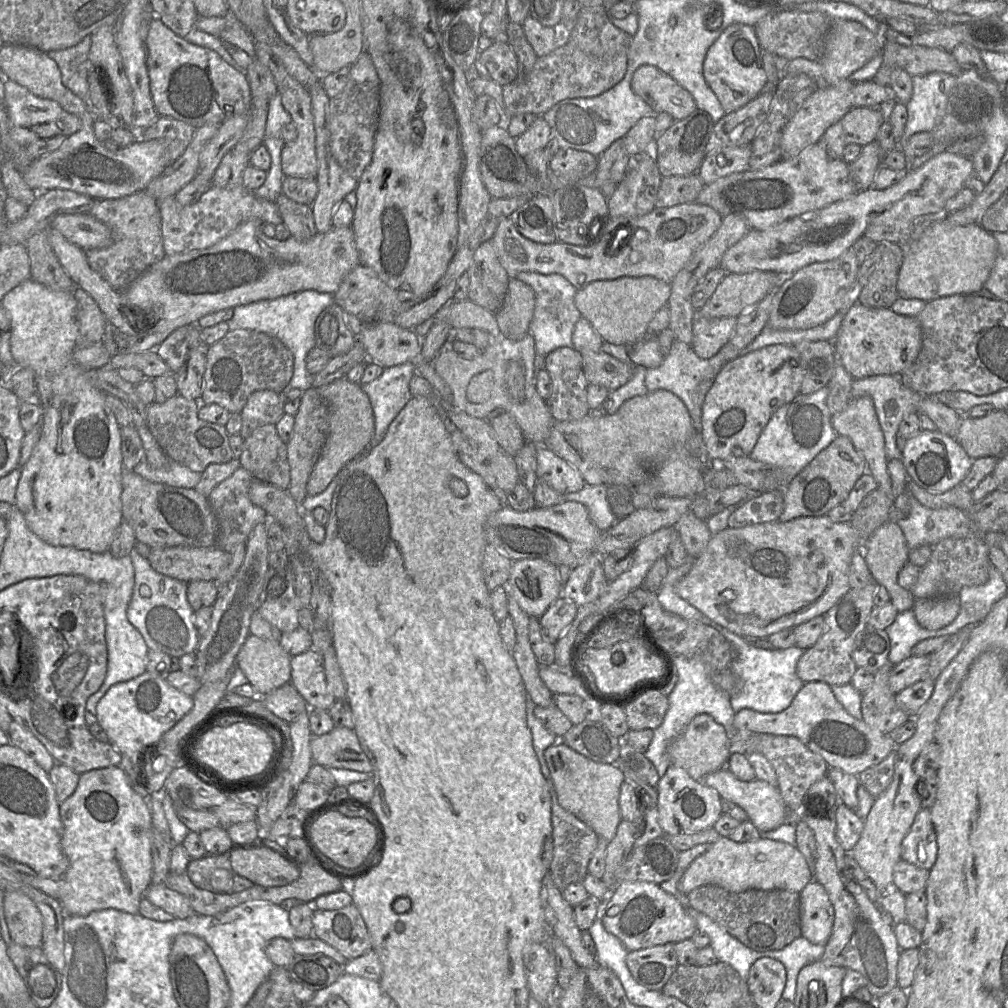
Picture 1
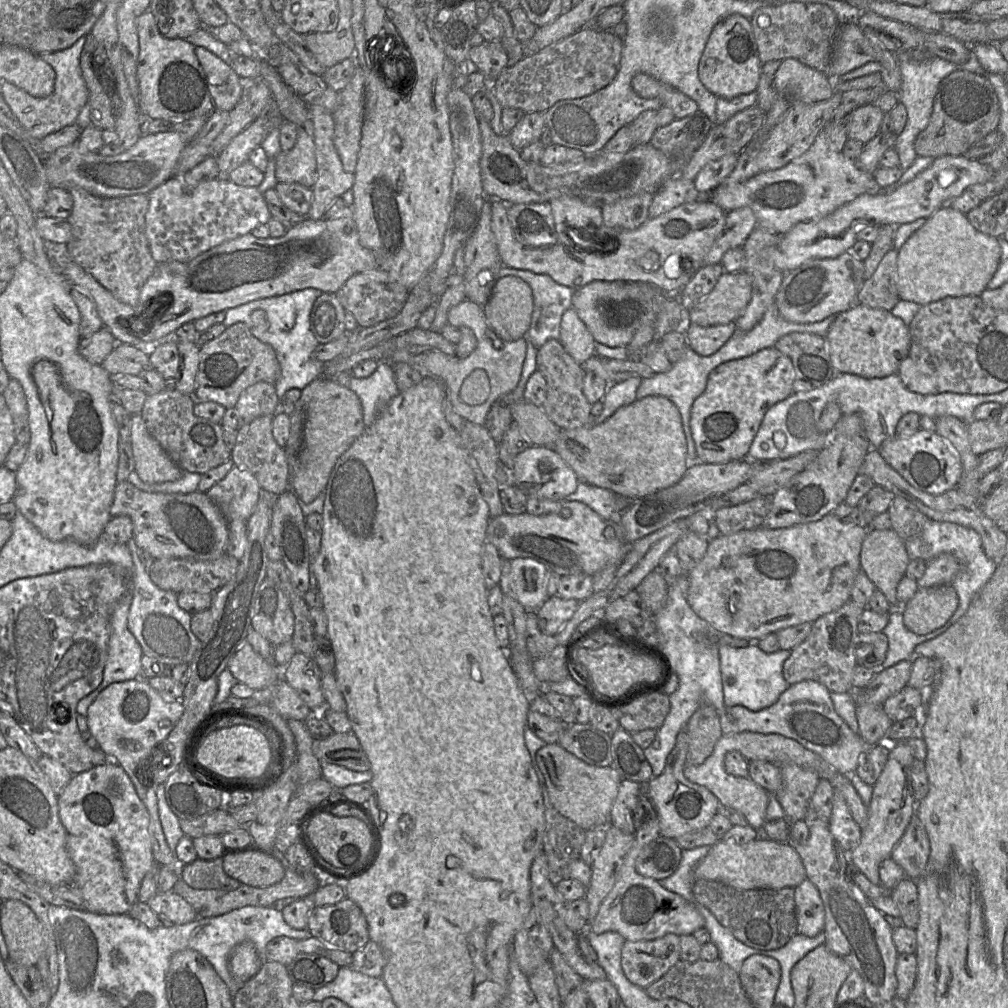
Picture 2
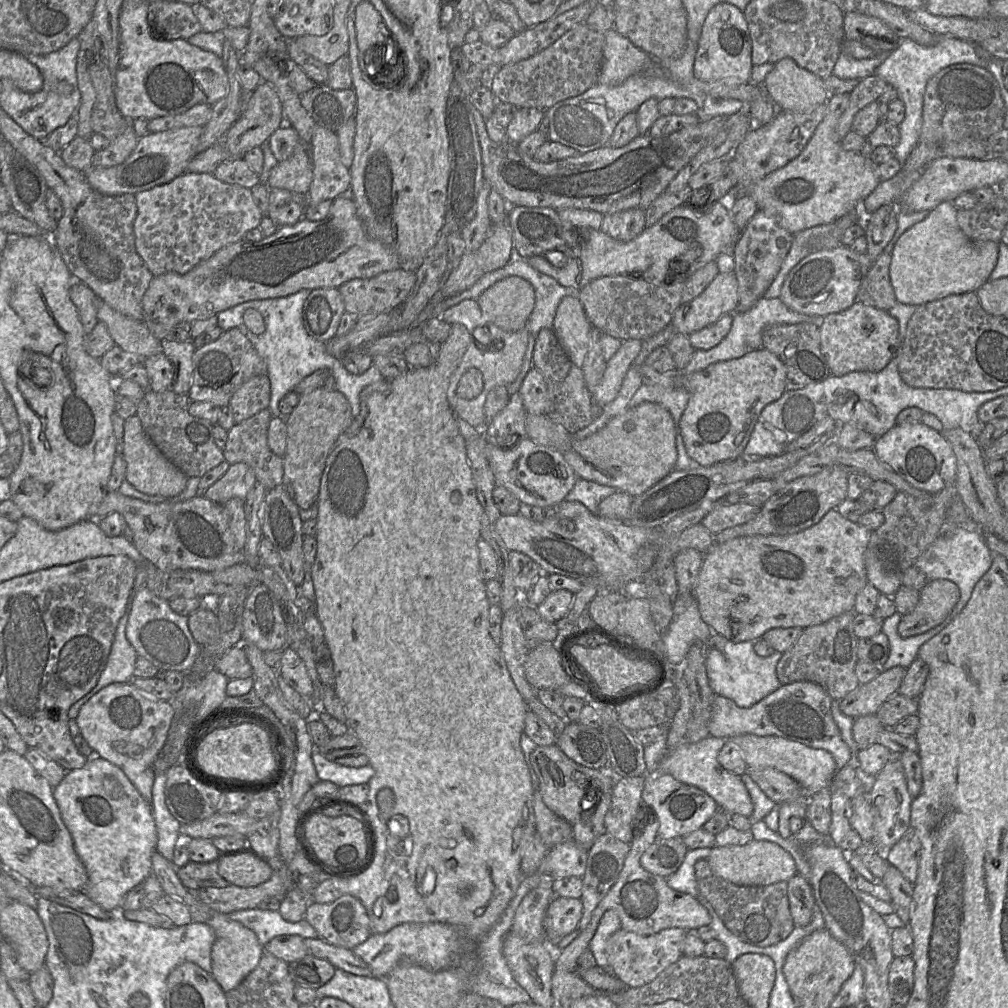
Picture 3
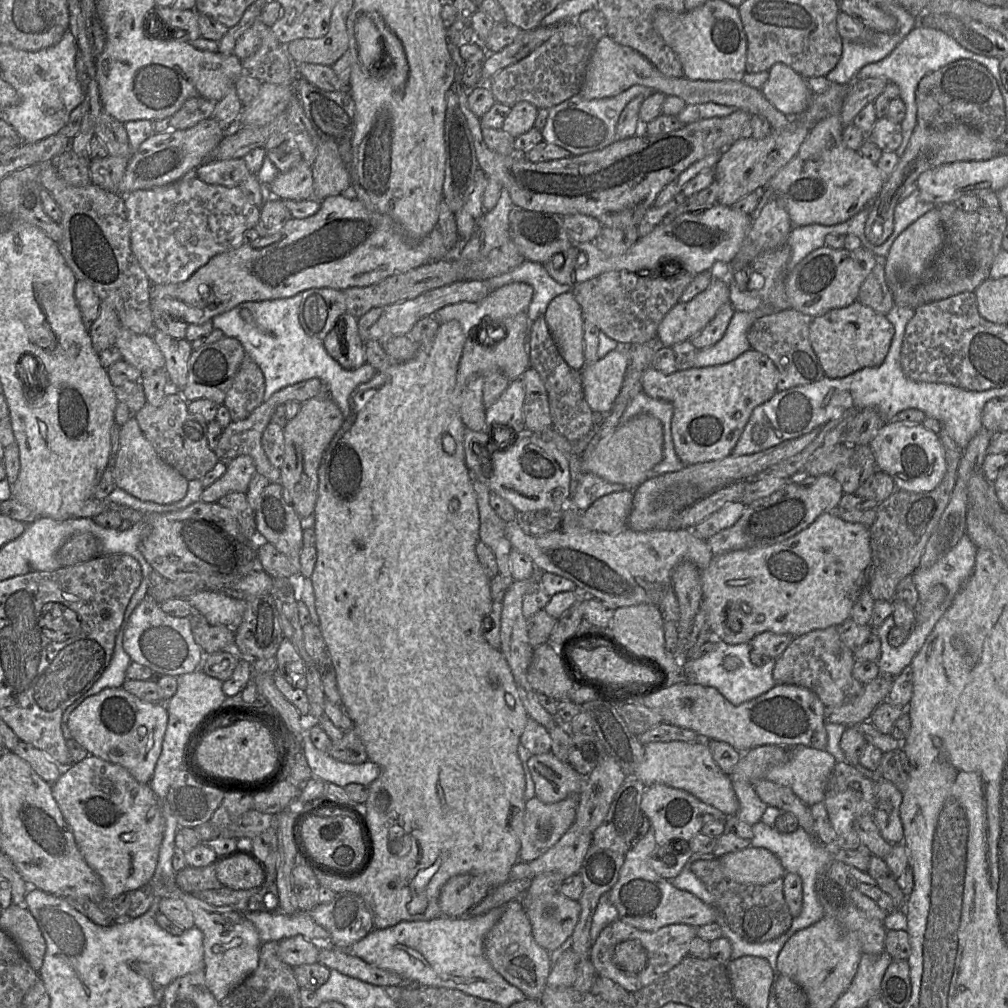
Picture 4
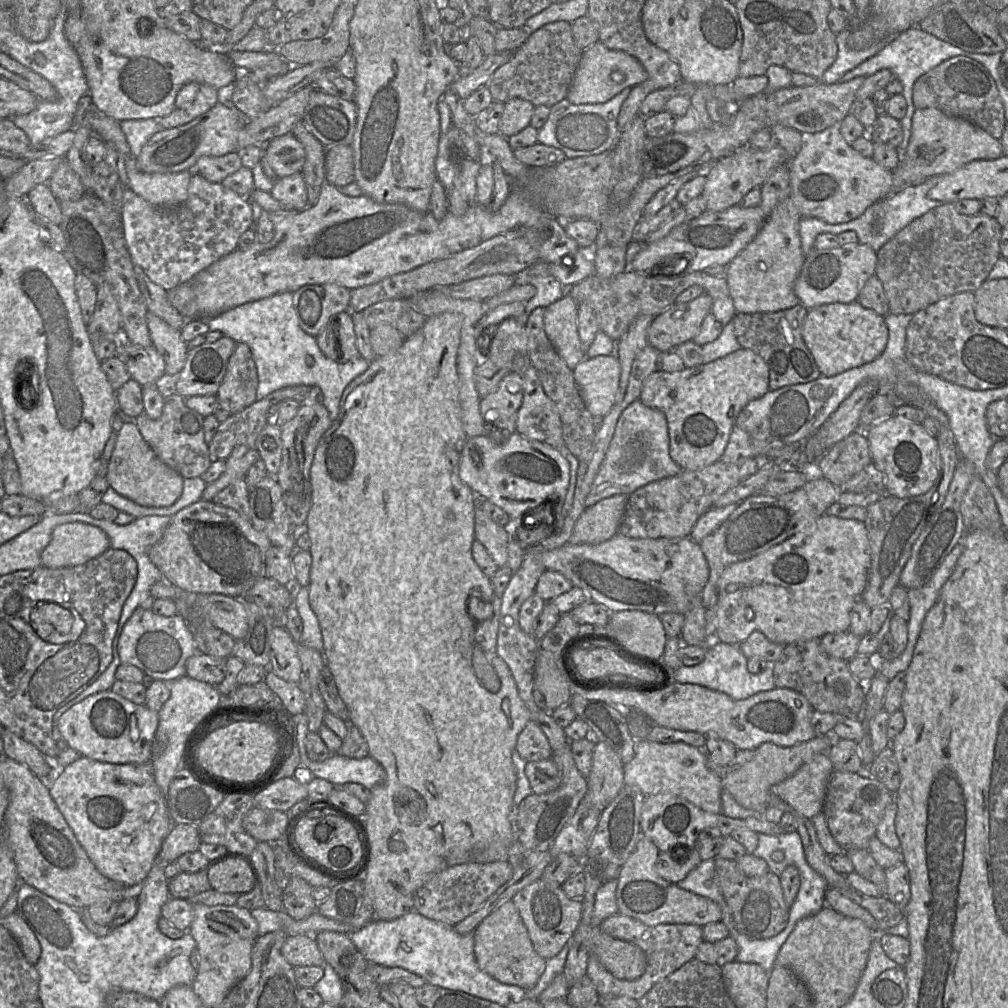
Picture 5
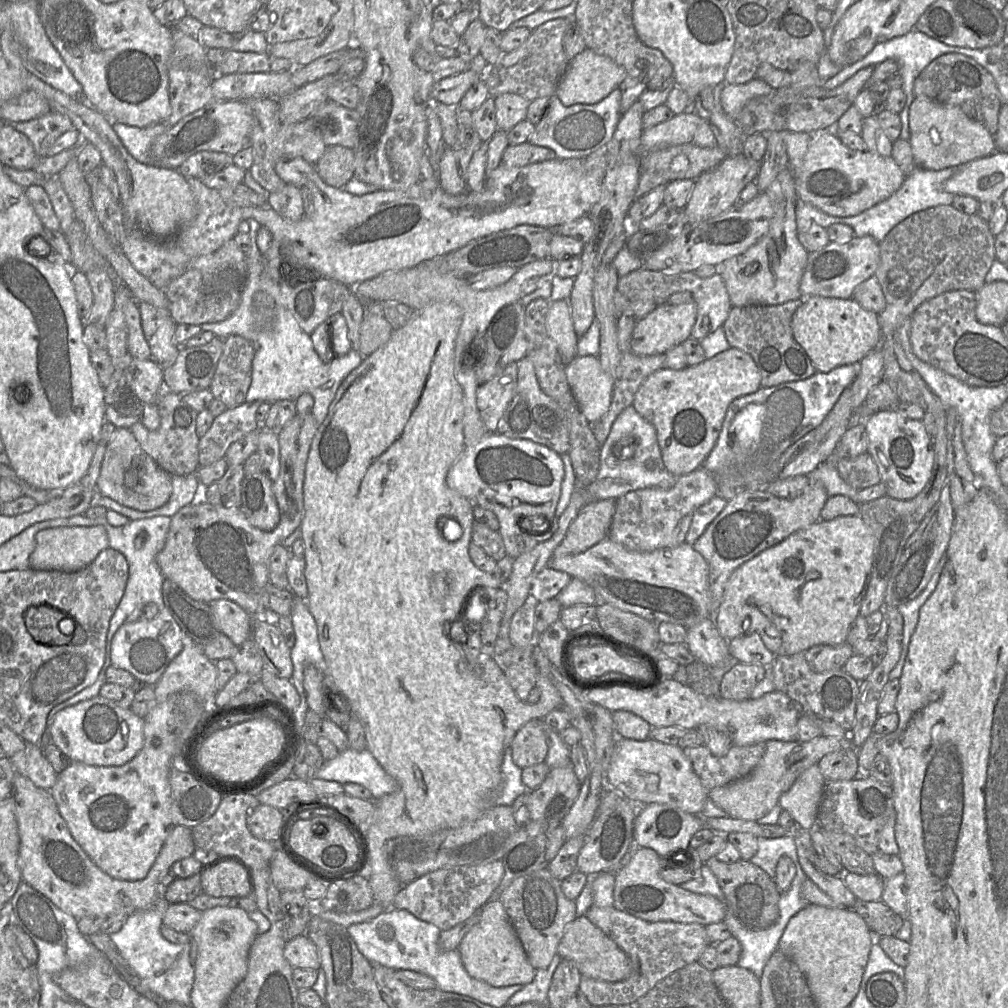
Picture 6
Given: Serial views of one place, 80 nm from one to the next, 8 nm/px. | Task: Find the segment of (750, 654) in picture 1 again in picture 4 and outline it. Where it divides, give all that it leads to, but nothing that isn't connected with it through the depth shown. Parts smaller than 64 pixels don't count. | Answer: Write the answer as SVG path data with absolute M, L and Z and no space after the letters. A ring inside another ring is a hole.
M718 641L715 649L700 659L682 660L682 679L690 684L699 684L705 687L715 688L734 706L738 706L768 692L776 685L773 679L773 668L776 659L770 659L765 665L757 667L750 661L750 652L751 646L749 643L729 645ZM727 656L734 656L740 660L740 666L737 670L728 672L724 669L723 662Z

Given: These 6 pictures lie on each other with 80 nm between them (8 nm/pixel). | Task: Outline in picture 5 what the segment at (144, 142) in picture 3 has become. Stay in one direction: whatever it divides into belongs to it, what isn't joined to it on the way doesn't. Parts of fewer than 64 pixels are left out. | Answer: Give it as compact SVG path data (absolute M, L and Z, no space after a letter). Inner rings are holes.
M221 100L191 122L154 134L136 157L139 170L146 173L168 173L187 170L202 156L221 156L238 152L238 134L246 118L229 102Z

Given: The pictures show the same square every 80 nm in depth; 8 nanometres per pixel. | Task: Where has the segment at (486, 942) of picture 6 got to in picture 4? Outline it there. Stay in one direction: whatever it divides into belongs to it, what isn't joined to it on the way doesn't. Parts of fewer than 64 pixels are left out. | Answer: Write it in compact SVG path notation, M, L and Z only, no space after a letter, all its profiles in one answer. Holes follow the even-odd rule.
M521 900L509 901L500 919L494 924L484 939L484 952L492 967L510 984L524 992L527 998L540 1000L547 987L547 980L552 969L550 952L541 947L534 939L531 923Z

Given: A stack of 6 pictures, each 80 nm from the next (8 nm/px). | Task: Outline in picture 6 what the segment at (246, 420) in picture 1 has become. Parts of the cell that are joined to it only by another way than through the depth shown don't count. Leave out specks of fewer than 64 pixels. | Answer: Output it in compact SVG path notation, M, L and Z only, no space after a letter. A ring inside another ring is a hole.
M238 335L223 338L223 352L209 390L227 409L245 402L252 381L254 355L254 345L246 338Z

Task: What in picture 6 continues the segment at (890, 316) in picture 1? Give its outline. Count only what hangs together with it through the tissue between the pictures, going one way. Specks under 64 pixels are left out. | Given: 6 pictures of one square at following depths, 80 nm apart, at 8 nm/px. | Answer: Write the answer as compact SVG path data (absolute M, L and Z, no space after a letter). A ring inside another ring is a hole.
M821 296L802 297L801 305L792 318L792 331L795 340L805 349L815 369L819 372L831 370L860 361L872 350L880 348L881 330L878 314L864 309L853 298L841 299Z

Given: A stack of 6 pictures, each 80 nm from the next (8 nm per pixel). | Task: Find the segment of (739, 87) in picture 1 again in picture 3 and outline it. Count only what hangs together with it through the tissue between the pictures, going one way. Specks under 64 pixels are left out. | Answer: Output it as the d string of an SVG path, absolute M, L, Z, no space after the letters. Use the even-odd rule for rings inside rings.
M719 3L709 11L702 27L694 62L695 78L707 82L752 83L751 52L751 39L743 12L729 3Z

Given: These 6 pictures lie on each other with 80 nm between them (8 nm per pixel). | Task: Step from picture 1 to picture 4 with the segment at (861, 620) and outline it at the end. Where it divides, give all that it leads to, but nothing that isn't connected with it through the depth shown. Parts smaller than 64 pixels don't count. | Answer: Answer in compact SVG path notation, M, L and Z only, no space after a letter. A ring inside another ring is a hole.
M830 626L795 637L776 659L773 679L776 685L794 685L809 689L819 697L825 707L840 706L853 700L863 690L863 684L852 675L854 662L854 651L841 641L837 626Z

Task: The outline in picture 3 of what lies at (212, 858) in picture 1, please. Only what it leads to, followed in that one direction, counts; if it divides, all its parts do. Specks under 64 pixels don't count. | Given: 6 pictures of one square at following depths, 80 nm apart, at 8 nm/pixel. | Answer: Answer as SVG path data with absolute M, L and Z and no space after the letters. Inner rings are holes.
M214 859L212 862L196 863L189 861L185 866L178 868L178 877L183 886L188 890L197 890L206 887L225 888L231 885L218 873L218 863L221 860Z

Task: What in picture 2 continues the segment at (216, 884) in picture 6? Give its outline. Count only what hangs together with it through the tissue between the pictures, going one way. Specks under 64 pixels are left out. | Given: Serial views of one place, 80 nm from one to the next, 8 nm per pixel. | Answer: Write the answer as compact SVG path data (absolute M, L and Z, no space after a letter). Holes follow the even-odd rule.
M249 850L223 858L223 870L233 879L253 887L266 887L279 882L285 874L273 851Z

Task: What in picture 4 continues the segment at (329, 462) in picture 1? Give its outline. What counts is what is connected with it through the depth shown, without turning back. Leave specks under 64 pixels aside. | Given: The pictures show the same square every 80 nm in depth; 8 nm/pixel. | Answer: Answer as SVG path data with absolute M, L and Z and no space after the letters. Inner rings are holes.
M313 397L303 402L298 414L283 427L285 453L279 482L300 518L309 517L314 512L318 496L318 469L326 449L344 421L345 417L334 400Z

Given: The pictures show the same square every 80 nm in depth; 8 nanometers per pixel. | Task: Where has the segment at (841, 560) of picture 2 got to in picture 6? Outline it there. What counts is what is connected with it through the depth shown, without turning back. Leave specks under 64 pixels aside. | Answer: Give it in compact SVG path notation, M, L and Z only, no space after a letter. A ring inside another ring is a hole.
M860 514L820 519L794 532L733 571L715 618L718 632L727 641L757 633L776 657L804 653L817 645L845 642L849 626L859 614L866 592L874 546L874 536Z

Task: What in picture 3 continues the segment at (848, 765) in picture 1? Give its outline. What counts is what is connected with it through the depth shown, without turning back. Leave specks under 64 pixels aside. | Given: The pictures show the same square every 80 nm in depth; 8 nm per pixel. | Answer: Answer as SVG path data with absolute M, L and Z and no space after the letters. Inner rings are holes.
M800 681L781 685L776 691L749 708L740 708L729 698L715 695L709 735L729 738L743 734L779 736L815 749L824 749L834 758L837 769L854 763L854 754L843 741L831 713L833 699L818 684Z

